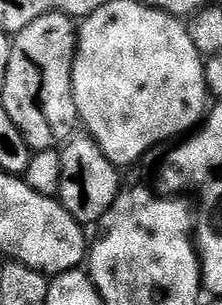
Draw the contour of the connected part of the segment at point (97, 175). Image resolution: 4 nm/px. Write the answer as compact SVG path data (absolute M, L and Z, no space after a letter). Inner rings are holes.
M77 133L60 148L61 176L56 198L60 200L67 213L74 221L88 225L100 224L101 219L111 209L117 199L117 192L122 190L123 182L119 176L118 168L99 149L99 145L88 134ZM81 134L81 135L80 135Z

